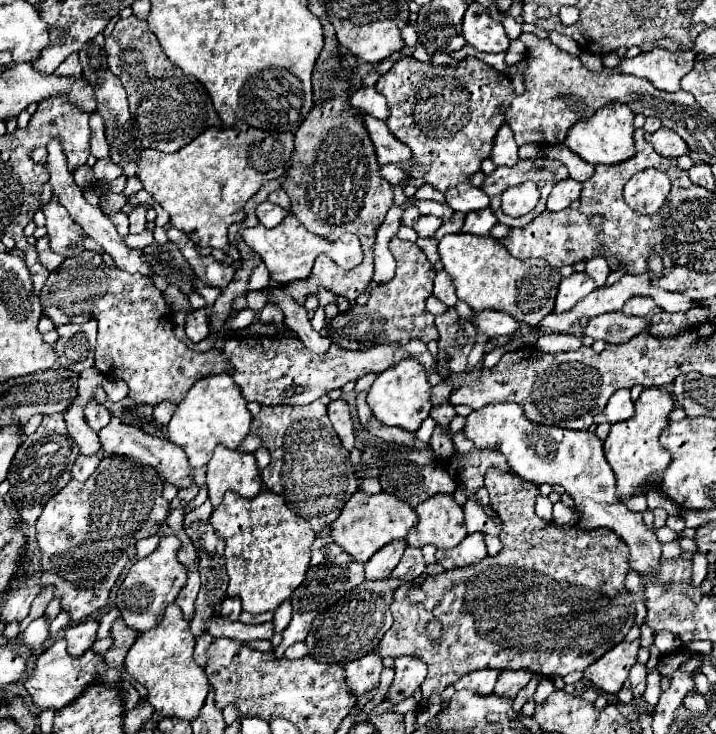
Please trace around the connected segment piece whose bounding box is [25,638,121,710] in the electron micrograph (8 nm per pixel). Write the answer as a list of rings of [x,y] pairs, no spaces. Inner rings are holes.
[[[59,638],[49,650],[45,650],[39,660],[37,666],[33,670],[33,676],[29,680],[25,680],[25,688],[31,694],[33,702],[41,708],[41,710],[61,710],[65,706],[69,706],[69,702],[73,702],[75,698],[79,698],[87,686],[91,684],[119,684],[121,674],[117,668],[111,668],[105,658],[101,654],[95,654],[93,650],[87,650],[81,658],[73,658],[67,652],[67,642],[63,638]]]

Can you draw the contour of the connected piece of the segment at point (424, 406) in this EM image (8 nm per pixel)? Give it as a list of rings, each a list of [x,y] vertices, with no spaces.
[[[409,358],[409,360],[401,360],[399,364],[391,366],[389,370],[385,370],[377,376],[375,384],[369,390],[367,404],[373,412],[373,416],[379,418],[383,424],[415,432],[415,430],[419,430],[421,422],[429,416],[429,410],[431,410],[429,396],[431,396],[431,386],[427,382],[425,368],[417,360]]]

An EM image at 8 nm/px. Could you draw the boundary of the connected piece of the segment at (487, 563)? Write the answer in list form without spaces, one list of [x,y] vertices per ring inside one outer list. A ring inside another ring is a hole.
[[[491,468],[485,474],[485,488],[491,498],[491,508],[501,516],[503,522],[499,534],[503,550],[497,556],[487,556],[473,566],[453,568],[437,576],[427,576],[421,586],[427,594],[427,600],[417,606],[409,604],[407,600],[393,602],[391,614],[395,622],[379,644],[381,658],[399,658],[407,654],[419,656],[423,662],[427,662],[429,672],[421,684],[423,704],[427,704],[433,694],[441,694],[447,686],[455,684],[463,674],[473,670],[523,668],[547,678],[567,676],[569,672],[583,672],[589,664],[623,642],[631,626],[635,624],[635,614],[627,612],[631,600],[625,590],[629,548],[615,532],[607,528],[561,528],[555,522],[537,518],[534,505],[539,494],[538,486],[517,478],[517,474],[513,472],[503,474]],[[429,620],[441,622],[439,644],[435,644],[425,634]]]

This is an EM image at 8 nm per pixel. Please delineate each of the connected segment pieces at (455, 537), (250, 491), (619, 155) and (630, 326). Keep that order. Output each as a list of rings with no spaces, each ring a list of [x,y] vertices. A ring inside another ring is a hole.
[[[437,494],[425,500],[423,504],[417,506],[417,516],[419,522],[407,534],[407,544],[413,548],[423,548],[425,544],[433,544],[437,548],[453,548],[467,536],[463,522],[463,508],[453,500],[451,494]]]
[[[217,446],[213,458],[207,464],[207,490],[215,508],[229,490],[241,494],[243,498],[255,498],[263,490],[255,456]]]
[[[613,102],[601,110],[597,110],[597,114],[593,118],[581,120],[577,122],[577,126],[573,126],[565,138],[565,146],[577,154],[579,158],[583,158],[589,164],[619,164],[625,162],[629,158],[633,158],[633,154],[637,152],[635,148],[635,140],[633,140],[633,118],[635,114],[629,110],[629,106],[621,106],[619,102]]]
[[[623,312],[601,314],[589,320],[589,326],[581,332],[581,336],[593,336],[595,340],[605,340],[607,344],[629,342],[633,336],[647,332],[651,322],[639,316],[627,316]]]

